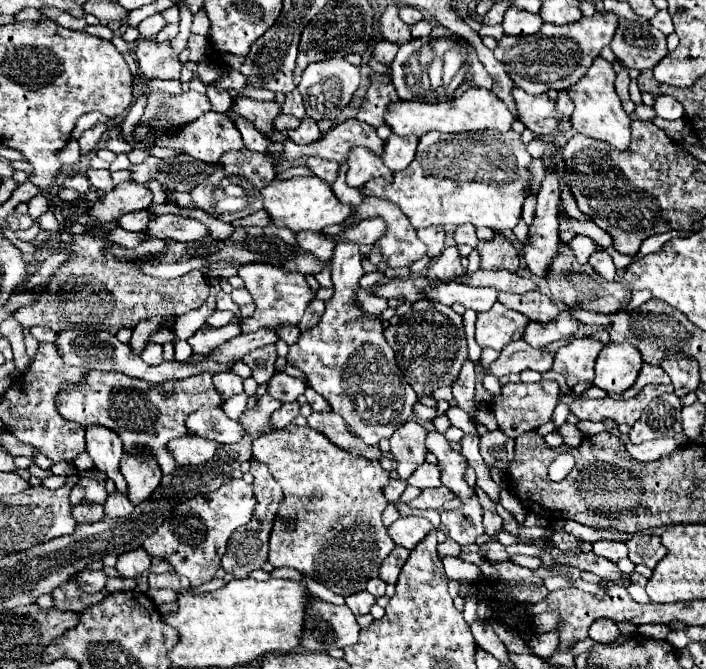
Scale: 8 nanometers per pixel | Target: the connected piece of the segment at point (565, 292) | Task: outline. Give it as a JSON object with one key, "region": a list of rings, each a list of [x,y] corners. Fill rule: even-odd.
{"region":[[[566,242],[558,244],[556,256],[552,258],[552,262],[548,266],[546,280],[548,280],[548,288],[552,292],[552,298],[558,302],[564,302],[572,310],[574,308],[584,308],[584,310],[588,308],[588,310],[610,314],[610,312],[624,308],[630,300],[630,290],[624,288],[624,284],[606,282],[602,276],[598,276],[594,272],[594,268],[590,264],[580,264]]]}

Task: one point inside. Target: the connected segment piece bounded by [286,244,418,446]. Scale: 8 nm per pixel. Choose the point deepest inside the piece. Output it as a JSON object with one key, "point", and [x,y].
{"point":[345,358]}

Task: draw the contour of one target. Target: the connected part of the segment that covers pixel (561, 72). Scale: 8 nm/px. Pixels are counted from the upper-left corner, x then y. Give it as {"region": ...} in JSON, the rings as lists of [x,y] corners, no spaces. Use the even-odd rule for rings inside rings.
{"region":[[[612,12],[594,14],[592,18],[582,18],[574,24],[556,26],[544,24],[540,32],[532,36],[504,36],[498,40],[494,48],[496,60],[508,66],[508,76],[516,82],[518,88],[526,90],[528,94],[542,94],[556,88],[556,82],[562,80],[562,88],[574,86],[590,68],[592,60],[600,56],[600,50],[610,44],[614,30],[618,24],[618,16]]]}

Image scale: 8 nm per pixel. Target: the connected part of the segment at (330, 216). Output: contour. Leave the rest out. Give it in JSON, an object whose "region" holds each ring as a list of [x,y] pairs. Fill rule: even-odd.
{"region":[[[318,176],[272,180],[272,184],[262,188],[262,198],[264,198],[264,210],[268,212],[272,224],[290,228],[292,232],[302,232],[302,230],[320,232],[324,226],[342,224],[350,216],[350,208],[340,206],[330,184],[322,182]]]}

